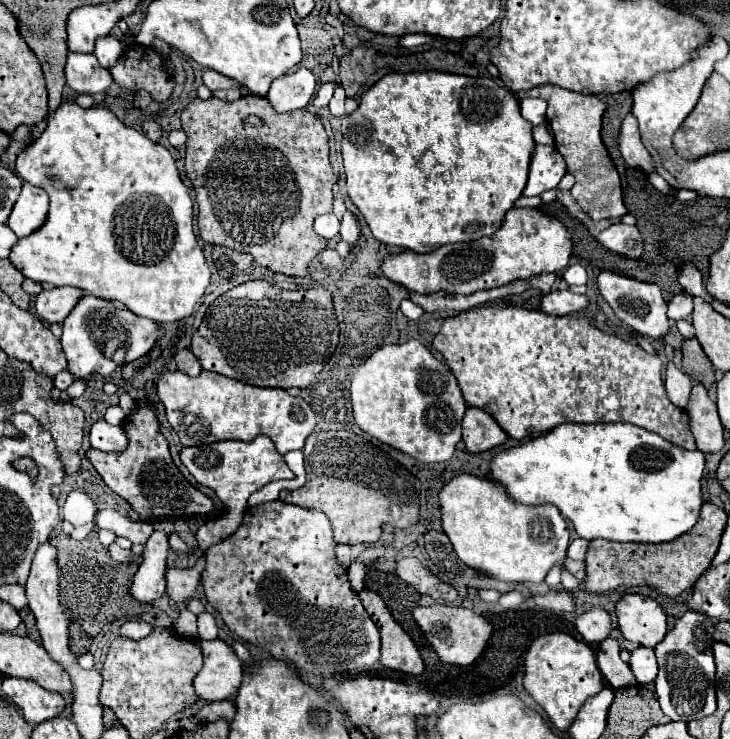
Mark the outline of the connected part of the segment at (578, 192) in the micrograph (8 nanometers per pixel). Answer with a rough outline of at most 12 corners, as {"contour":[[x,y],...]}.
{"contour":[[537,86],[555,148],[591,220],[623,218],[619,174],[601,142],[597,96]]}

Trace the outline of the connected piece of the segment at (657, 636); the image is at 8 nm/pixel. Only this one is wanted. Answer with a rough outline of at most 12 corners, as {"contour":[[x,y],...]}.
{"contour":[[625,594],[615,616],[627,640],[655,648],[667,634],[659,602]]}

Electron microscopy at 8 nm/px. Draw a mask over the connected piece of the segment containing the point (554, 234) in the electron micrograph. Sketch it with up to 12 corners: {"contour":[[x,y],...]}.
{"contour":[[511,208],[493,236],[379,268],[419,294],[467,296],[569,266],[559,220]]}

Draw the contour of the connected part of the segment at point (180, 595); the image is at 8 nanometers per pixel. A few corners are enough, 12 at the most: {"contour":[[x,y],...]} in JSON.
{"contour":[[203,566],[167,570],[167,594],[179,604],[199,586]]}

